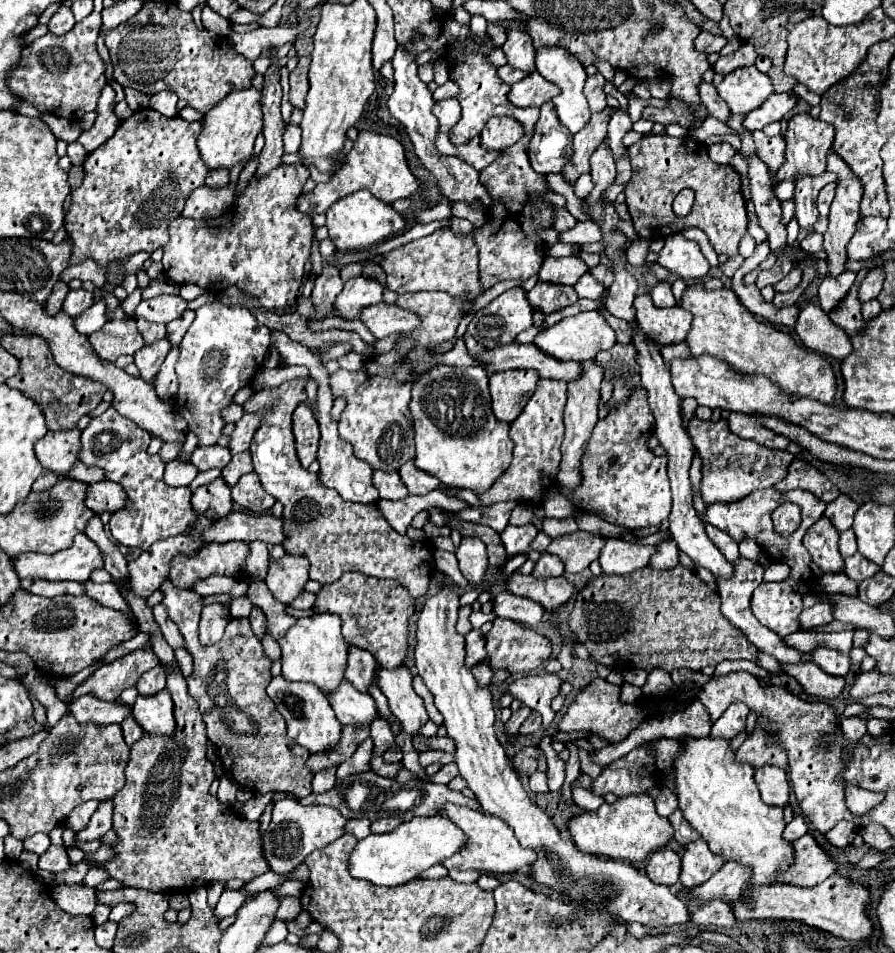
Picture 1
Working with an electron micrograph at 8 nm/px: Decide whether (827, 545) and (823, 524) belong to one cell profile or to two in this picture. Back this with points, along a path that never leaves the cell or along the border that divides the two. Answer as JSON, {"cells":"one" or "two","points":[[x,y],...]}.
{"cells":"one","points":[[831,535]]}

